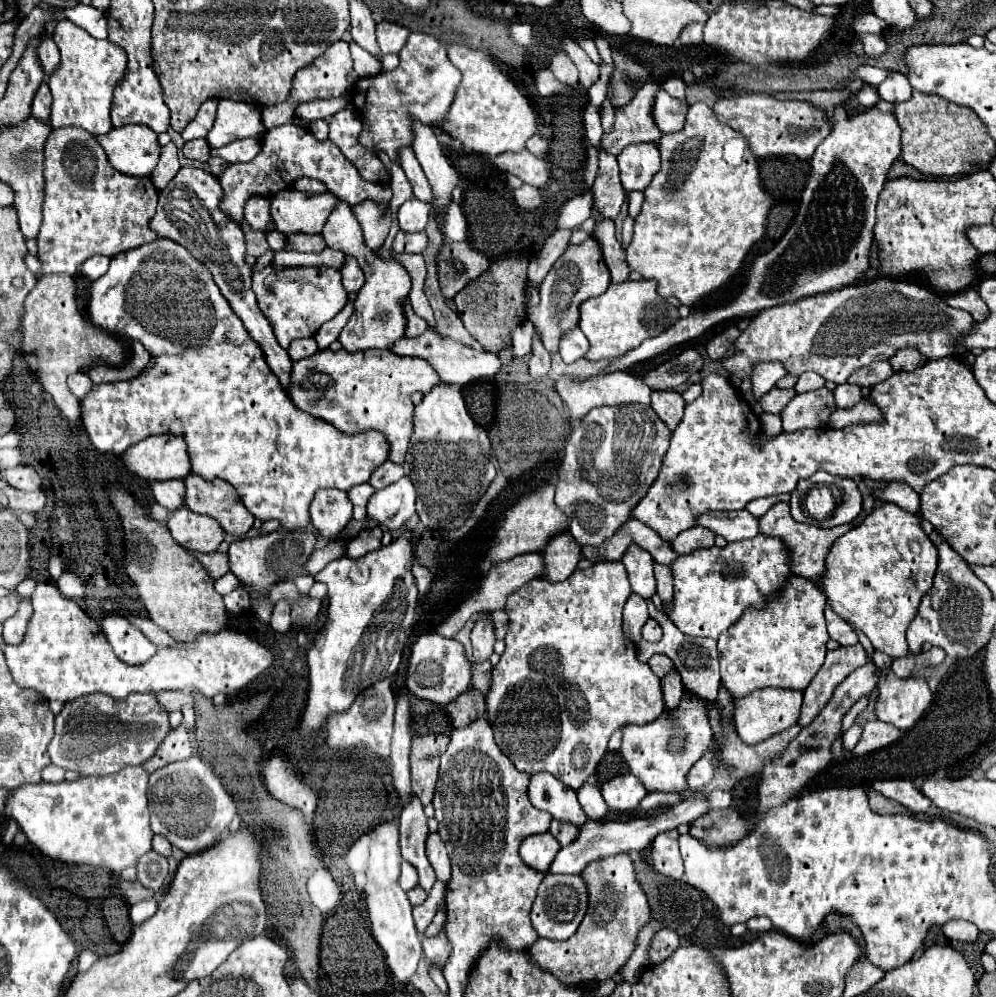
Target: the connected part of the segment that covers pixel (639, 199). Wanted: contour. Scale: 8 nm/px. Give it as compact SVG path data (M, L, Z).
M631 192L629 194L629 216L631 218L637 218L637 214L641 212L641 204L643 204L643 192Z

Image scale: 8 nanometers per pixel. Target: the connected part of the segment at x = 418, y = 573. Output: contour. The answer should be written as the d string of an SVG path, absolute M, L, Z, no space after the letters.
M413 564L411 568L413 576L415 576L415 584L419 588L419 594L425 594L429 588L431 588L431 582L433 582L433 572L421 564Z

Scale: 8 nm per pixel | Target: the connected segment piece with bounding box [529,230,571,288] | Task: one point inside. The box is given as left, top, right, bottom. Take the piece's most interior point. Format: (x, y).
(554, 245)

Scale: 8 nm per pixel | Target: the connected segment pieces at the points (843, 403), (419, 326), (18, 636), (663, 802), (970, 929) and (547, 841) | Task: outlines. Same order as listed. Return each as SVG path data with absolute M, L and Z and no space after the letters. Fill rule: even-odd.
M839 384L833 390L833 396L835 396L837 408L853 408L863 398L861 388L855 384Z
M403 300L403 314L407 316L407 332L405 332L405 336L409 336L409 338L419 336L427 328L427 322L413 312L409 300Z
M19 596L19 608L17 612L3 622L3 640L5 644L19 644L25 636L25 630L27 630L27 622L31 618L31 600L29 598L21 598Z
M653 792L653 794L647 794L641 802L641 810L647 812L651 808L657 808L657 806L671 806L675 802L681 802L679 794L663 794L663 792Z
M949 920L943 926L943 932L949 940L959 940L959 942L975 942L979 936L979 930L975 928L975 924L967 920Z
M545 832L545 834L527 836L527 838L523 840L519 852L521 852L521 860L523 860L529 868L547 874L547 872L549 872L549 866L551 866L551 862L553 862L553 858L555 858L557 852L559 852L559 848L561 848L559 842L557 842L549 832Z

